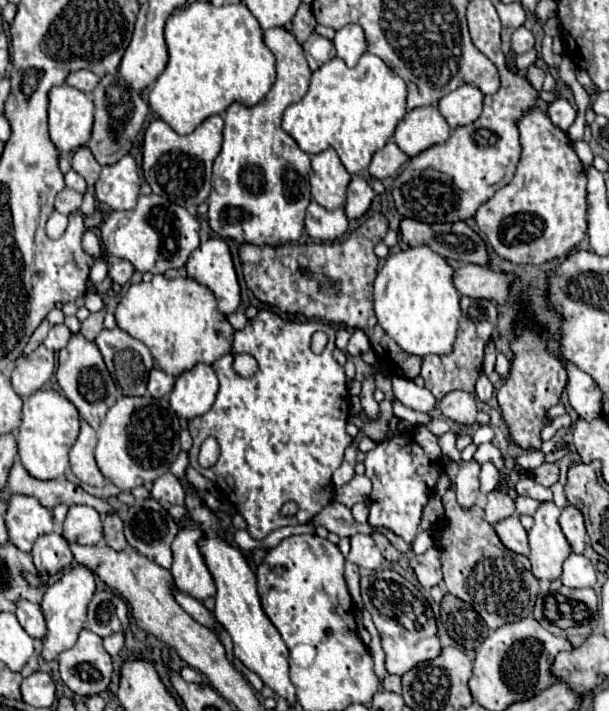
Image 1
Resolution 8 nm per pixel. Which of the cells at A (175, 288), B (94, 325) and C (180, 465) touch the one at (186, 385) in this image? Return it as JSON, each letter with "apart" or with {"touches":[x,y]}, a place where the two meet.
{"A":{"touches":[193,367]},"B":"apart","C":"apart"}

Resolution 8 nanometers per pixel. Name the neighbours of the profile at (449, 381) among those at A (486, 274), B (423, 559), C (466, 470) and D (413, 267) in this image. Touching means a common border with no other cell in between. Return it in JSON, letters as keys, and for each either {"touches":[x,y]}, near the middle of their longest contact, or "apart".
{"A":{"touches":[481,298]},"B":"apart","C":"apart","D":{"touches":[455,337]}}

